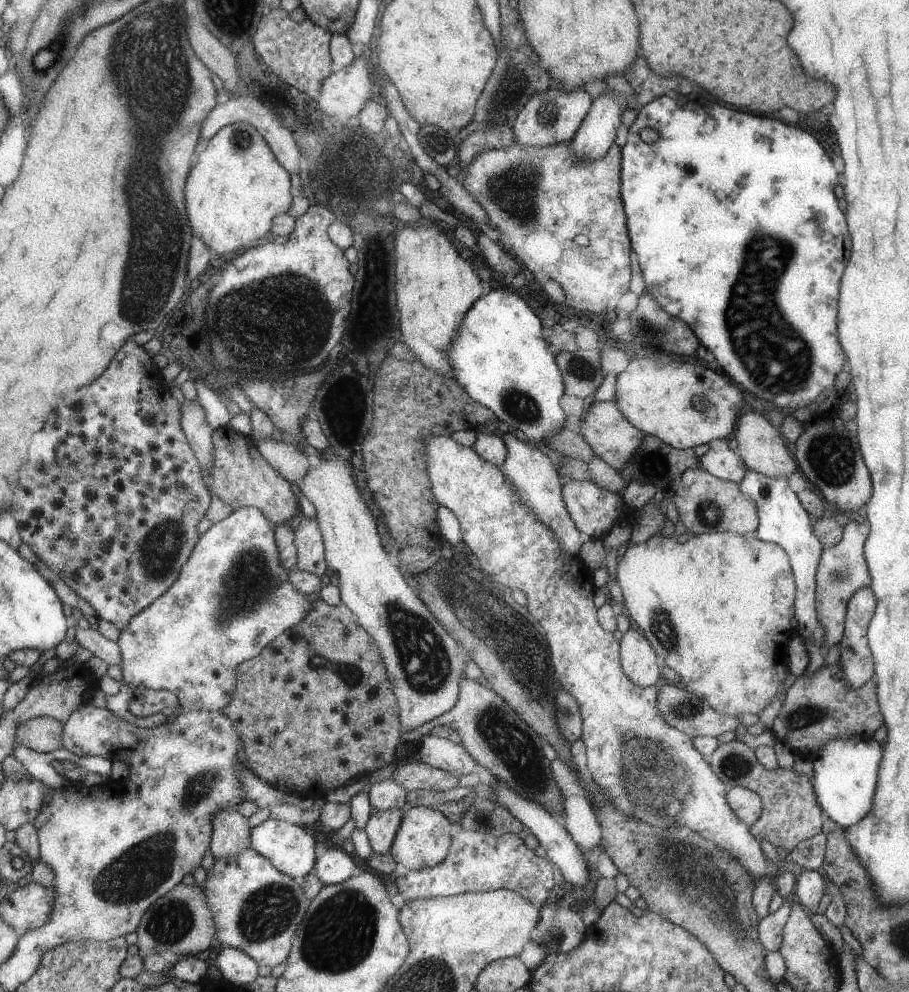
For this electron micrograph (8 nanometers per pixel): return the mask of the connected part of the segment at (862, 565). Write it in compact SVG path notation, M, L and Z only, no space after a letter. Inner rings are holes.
M849 521L842 528L839 542L835 546L823 549L818 560L818 570L815 573L817 589L815 589L814 598L818 621L824 630L821 646L823 654L828 648L842 640L845 605L851 595L862 587L870 586L871 578L865 557L866 535L862 534L857 526L859 526L858 522Z

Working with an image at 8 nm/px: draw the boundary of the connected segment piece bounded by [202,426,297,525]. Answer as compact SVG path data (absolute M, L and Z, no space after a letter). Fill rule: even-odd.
M226 426L211 431L212 467L210 473L202 473L213 496L220 498L228 507L241 509L255 507L271 524L285 523L297 510L293 490L289 492L289 481L283 478L259 454L258 447L250 435L239 434Z

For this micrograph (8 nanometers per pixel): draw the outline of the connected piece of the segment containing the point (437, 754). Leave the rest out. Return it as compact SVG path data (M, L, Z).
M429 734L420 737L418 756L423 763L450 772L457 778L472 772L477 764L461 743L453 744L450 740Z

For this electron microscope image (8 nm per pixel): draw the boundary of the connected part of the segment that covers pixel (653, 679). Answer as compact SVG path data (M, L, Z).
M630 626L618 641L621 647L623 672L632 683L648 687L657 683L659 666L653 654L653 647L635 626Z

